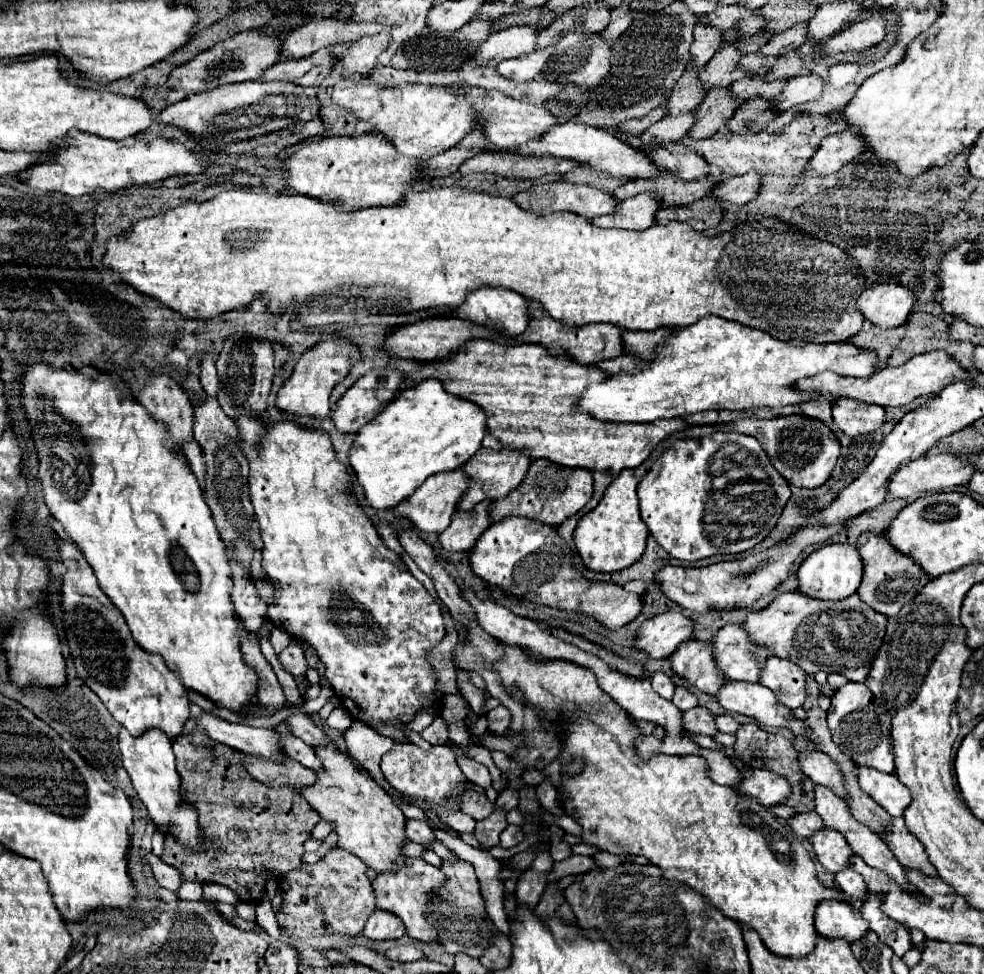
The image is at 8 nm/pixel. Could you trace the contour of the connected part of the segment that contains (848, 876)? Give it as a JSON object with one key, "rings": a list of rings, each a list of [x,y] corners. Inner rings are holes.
{"rings":[[[844,869],[844,871],[836,873],[836,883],[844,893],[848,893],[848,895],[852,895],[856,899],[864,899],[864,895],[866,895],[862,875],[852,871],[852,869]]]}

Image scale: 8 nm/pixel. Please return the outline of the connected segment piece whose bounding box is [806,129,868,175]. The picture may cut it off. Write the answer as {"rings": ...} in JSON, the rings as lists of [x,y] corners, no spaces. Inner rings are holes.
{"rings":[[[846,129],[844,133],[828,135],[822,139],[816,155],[808,161],[806,171],[814,171],[816,175],[836,173],[844,163],[854,161],[866,147],[868,143],[864,143],[864,139],[860,139],[860,135],[850,129]]]}

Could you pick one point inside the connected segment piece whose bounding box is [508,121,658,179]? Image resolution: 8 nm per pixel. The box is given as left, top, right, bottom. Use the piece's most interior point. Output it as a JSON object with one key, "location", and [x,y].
{"location":[597,147]}

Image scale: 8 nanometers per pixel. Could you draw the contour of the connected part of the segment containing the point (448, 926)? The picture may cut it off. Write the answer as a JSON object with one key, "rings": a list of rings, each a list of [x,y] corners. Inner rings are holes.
{"rings":[[[458,857],[442,859],[440,869],[446,875],[444,887],[428,901],[428,921],[436,931],[440,933],[440,947],[446,953],[468,953],[472,957],[480,957],[482,951],[490,943],[490,929],[484,925],[484,899],[478,889],[478,879],[474,873],[474,867]]]}

